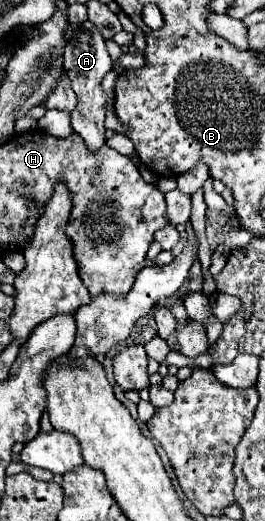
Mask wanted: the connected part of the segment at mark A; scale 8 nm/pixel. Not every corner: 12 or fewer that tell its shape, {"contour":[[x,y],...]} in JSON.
{"contour":[[90,21],[66,31],[64,69],[78,95],[72,129],[98,151],[104,139],[100,89],[112,69]]}

